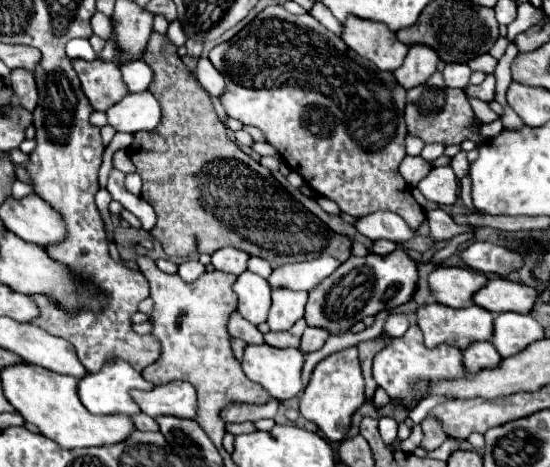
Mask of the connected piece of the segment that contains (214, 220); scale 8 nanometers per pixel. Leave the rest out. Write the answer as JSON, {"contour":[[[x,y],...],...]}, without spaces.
{"contour":[[[155,32],[151,34],[143,60],[153,70],[153,80],[147,90],[161,104],[161,122],[151,132],[137,132],[131,150],[127,150],[139,176],[143,178],[141,196],[157,214],[157,226],[151,230],[151,236],[161,242],[165,254],[169,258],[191,256],[193,252],[213,254],[223,246],[233,246],[249,256],[265,258],[273,268],[283,266],[285,262],[313,260],[325,252],[339,262],[345,262],[351,256],[351,240],[331,232],[315,214],[305,210],[301,202],[285,192],[267,168],[239,150],[239,146],[229,138],[227,126],[213,110],[209,94],[201,88],[175,52],[177,48],[167,36],[159,36]]]}

